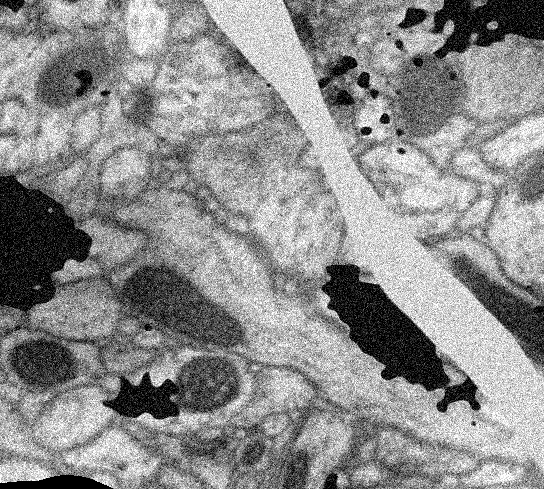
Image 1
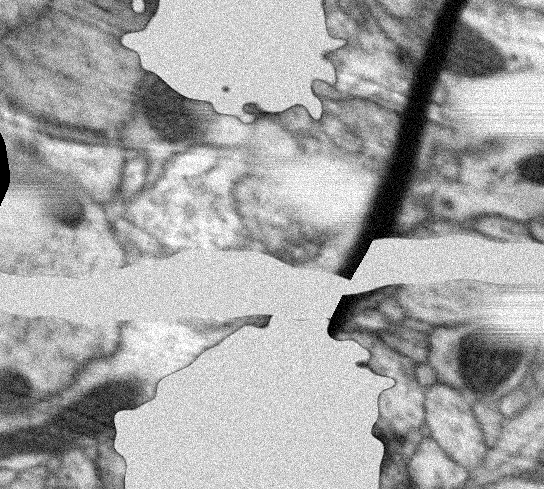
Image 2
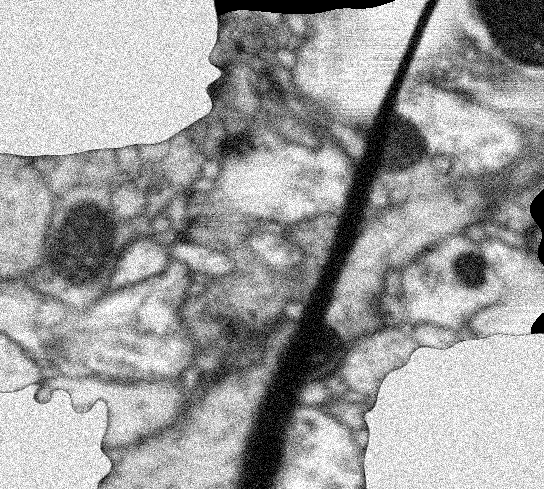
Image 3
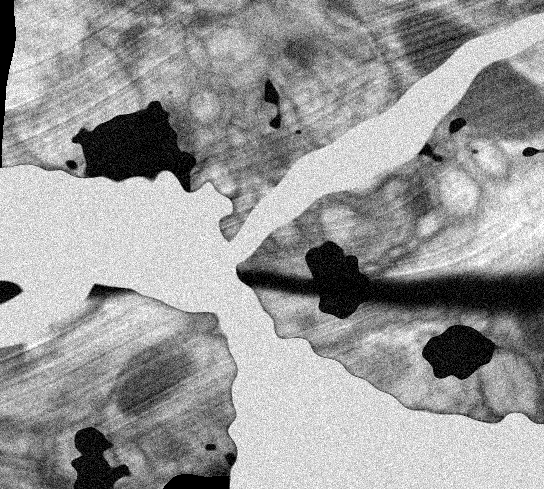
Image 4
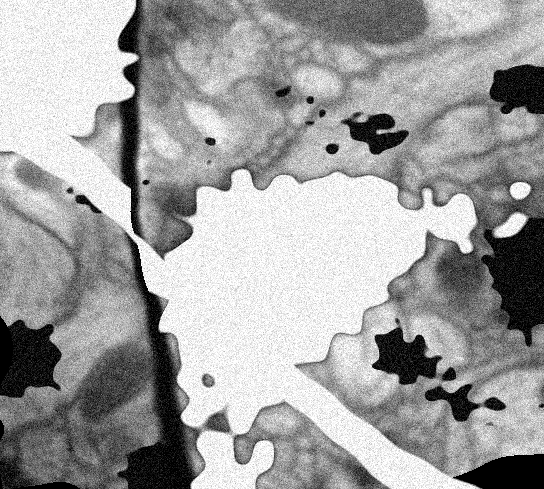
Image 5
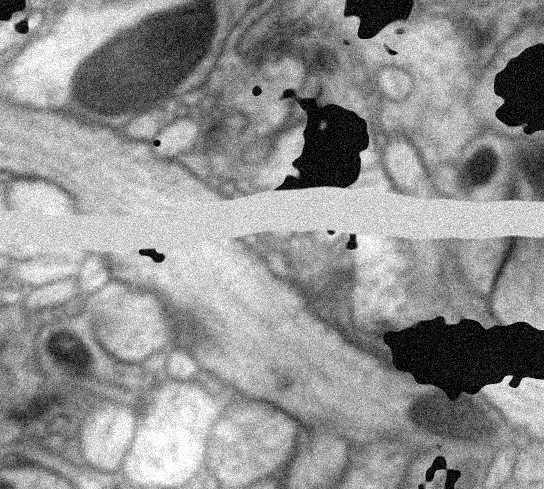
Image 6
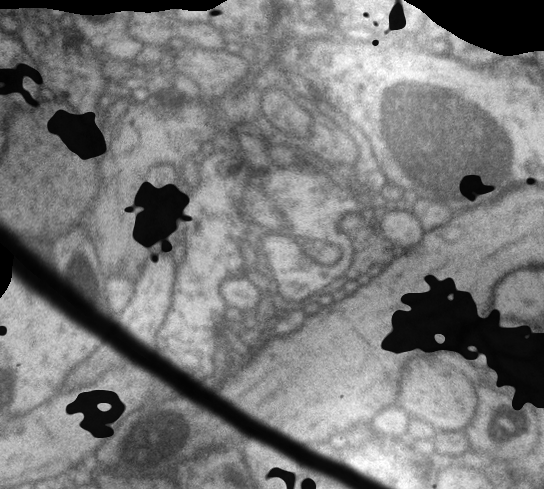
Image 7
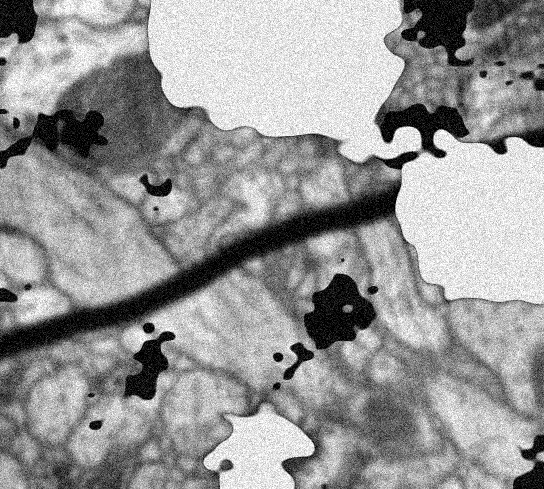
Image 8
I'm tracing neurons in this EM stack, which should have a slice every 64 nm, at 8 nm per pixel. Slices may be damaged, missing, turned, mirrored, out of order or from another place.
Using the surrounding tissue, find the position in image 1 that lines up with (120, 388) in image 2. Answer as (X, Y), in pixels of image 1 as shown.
(518, 310)

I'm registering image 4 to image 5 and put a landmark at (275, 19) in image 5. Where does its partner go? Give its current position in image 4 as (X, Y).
(405, 71)

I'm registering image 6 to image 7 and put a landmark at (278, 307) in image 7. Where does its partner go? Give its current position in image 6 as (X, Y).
(295, 248)

